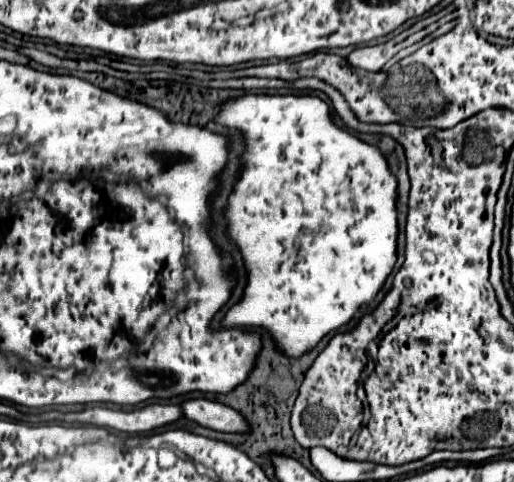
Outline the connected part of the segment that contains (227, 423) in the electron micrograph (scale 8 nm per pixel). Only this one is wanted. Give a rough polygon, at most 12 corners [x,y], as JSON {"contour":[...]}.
{"contour":[[207,399],[183,403],[187,419],[223,433],[249,433],[235,409]]}

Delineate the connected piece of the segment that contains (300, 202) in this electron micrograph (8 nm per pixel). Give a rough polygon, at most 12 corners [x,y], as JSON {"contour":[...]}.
{"contour":[[243,95],[225,327],[301,357],[397,259],[397,179],[319,97]]}

